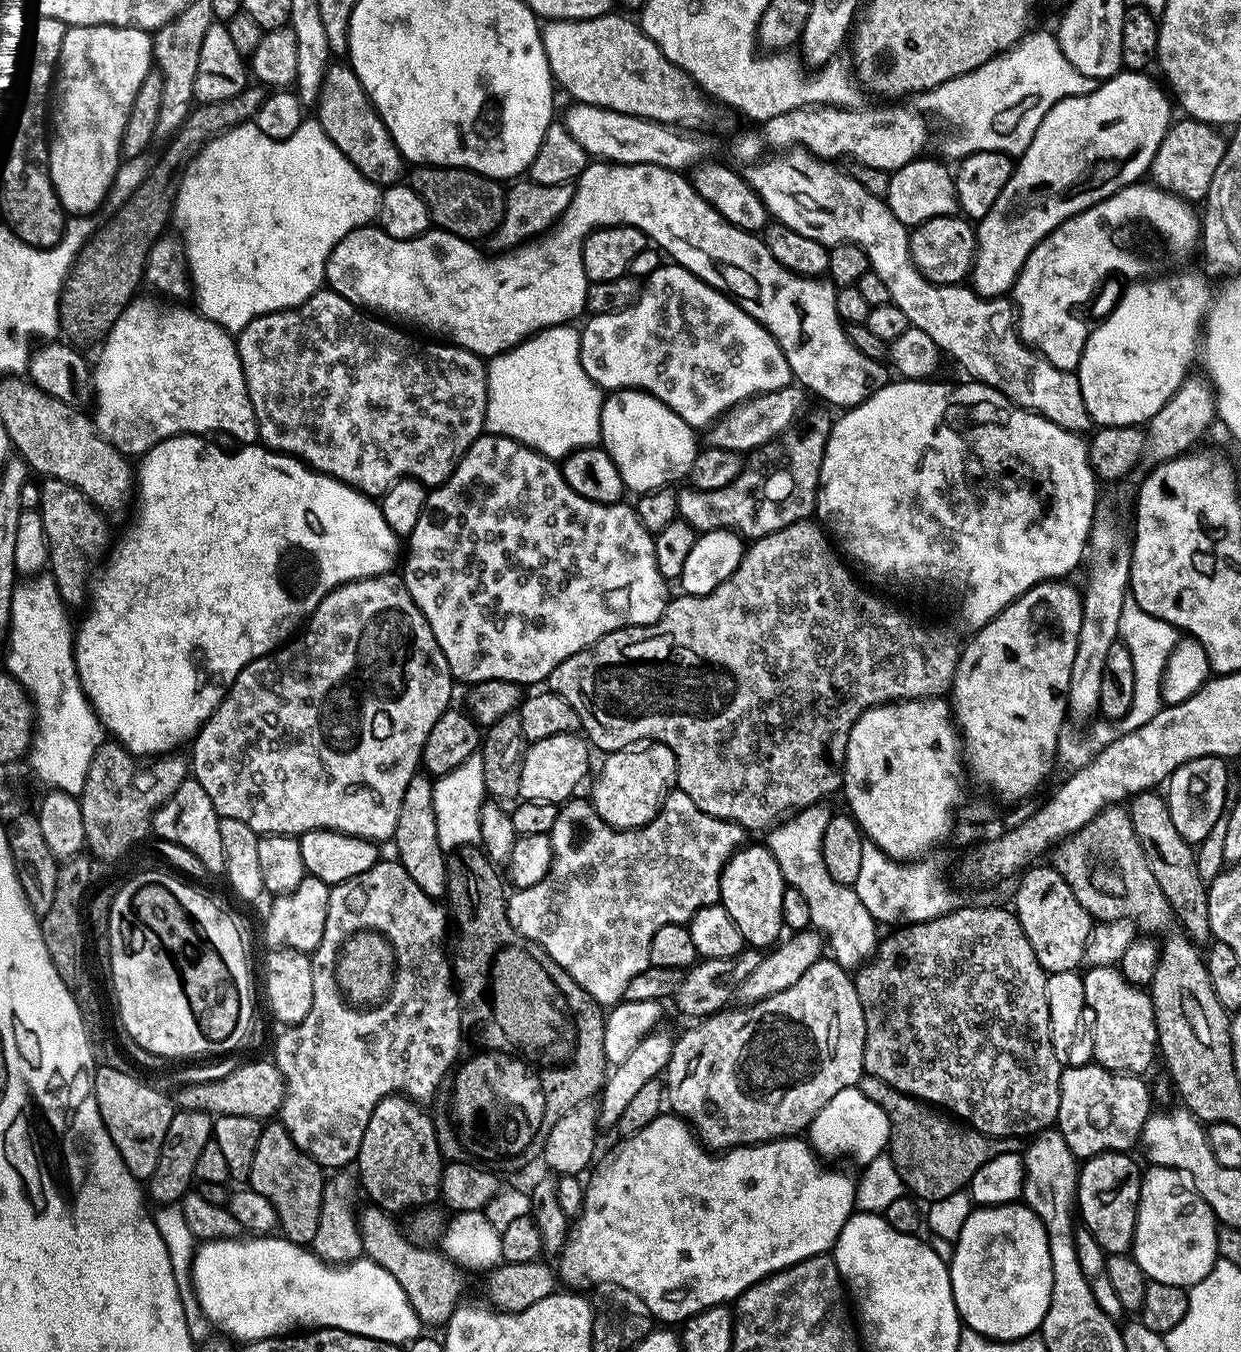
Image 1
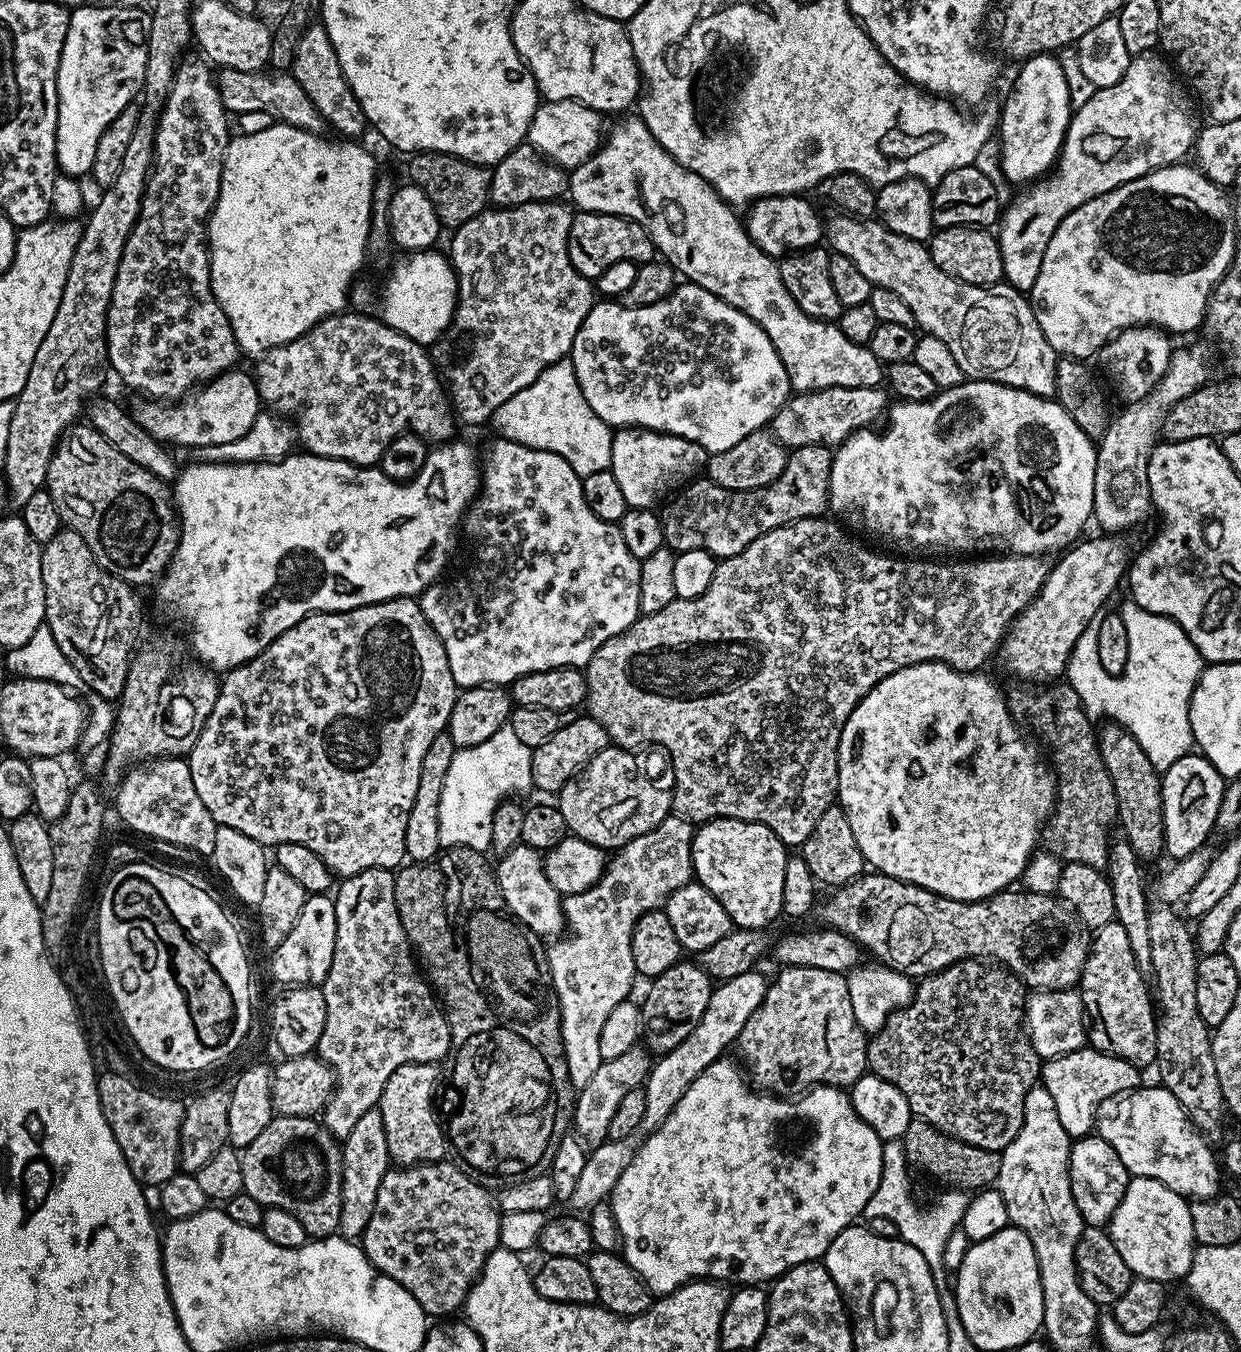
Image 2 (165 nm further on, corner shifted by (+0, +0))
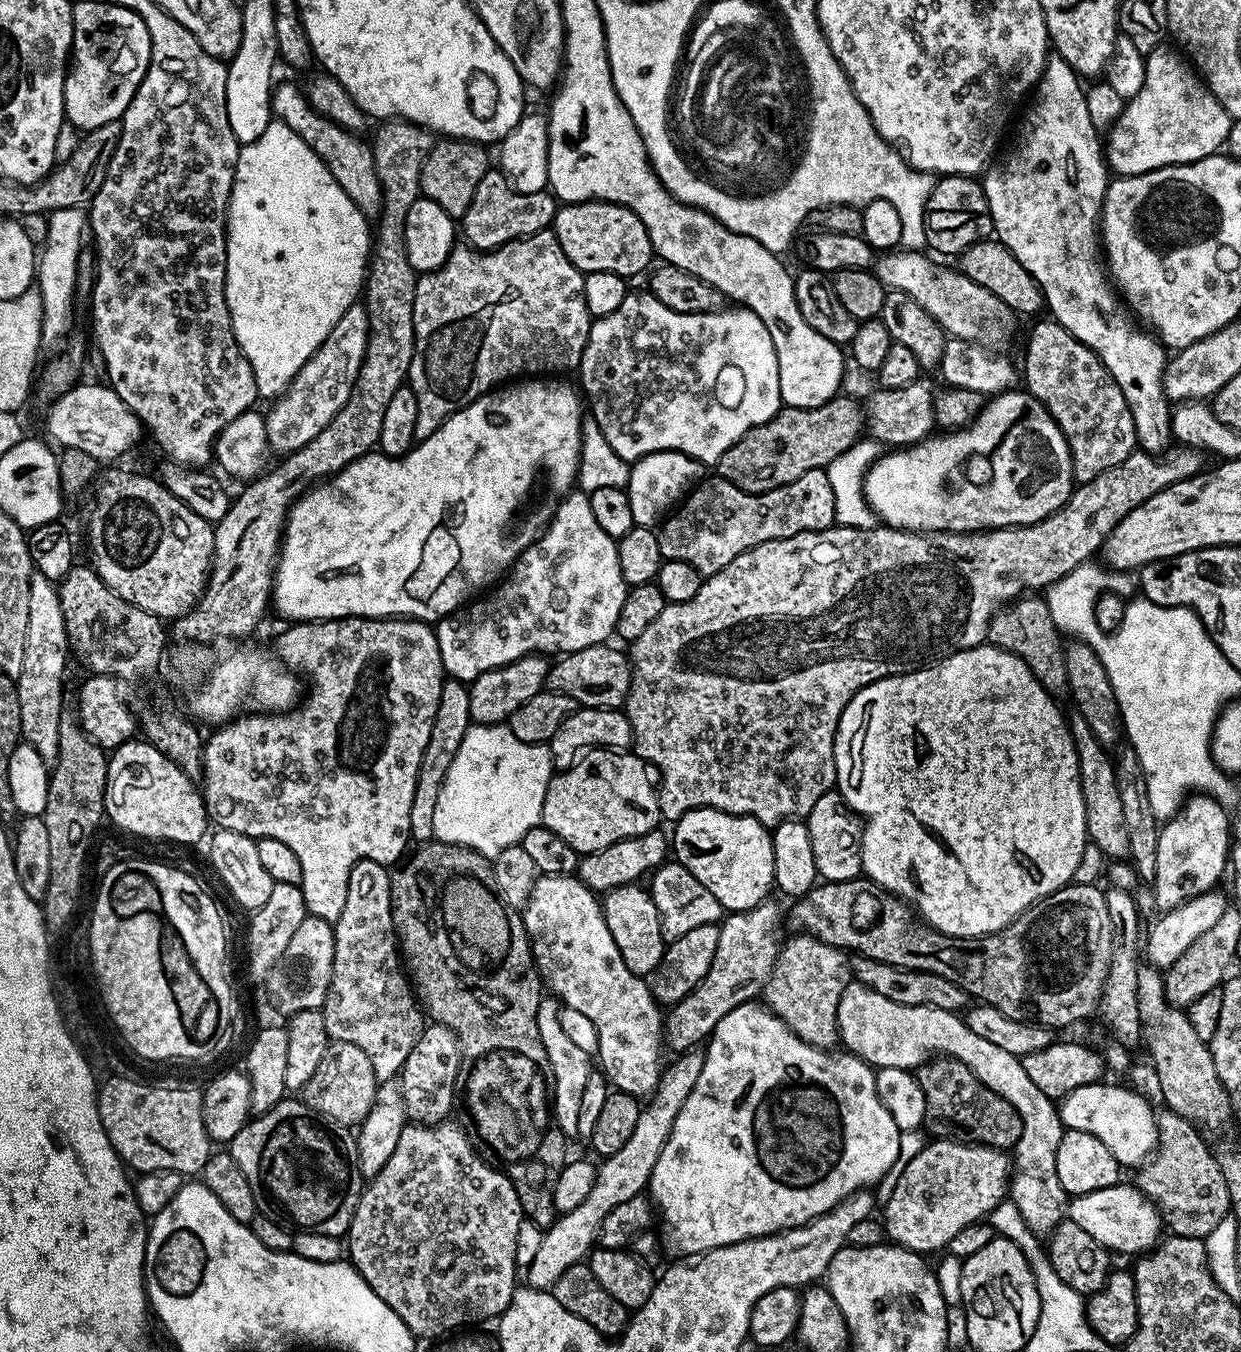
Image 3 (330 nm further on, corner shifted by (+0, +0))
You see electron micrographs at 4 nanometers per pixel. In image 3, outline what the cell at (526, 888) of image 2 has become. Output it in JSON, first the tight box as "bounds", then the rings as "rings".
{"bounds":[522,875,666,1098],"rings":[[[537,875],[528,903],[522,909],[522,919],[532,941],[532,959],[540,972],[541,981],[547,987],[549,984],[567,1007],[586,1014],[586,1018],[594,1022],[598,1030],[599,1067],[607,1083],[618,1092],[637,1098],[651,1097],[660,1084],[660,1051],[666,1048],[666,1020],[649,981],[635,976],[630,966],[622,962],[622,954],[618,954],[618,946],[614,946],[614,938],[610,938],[610,926],[606,926],[597,893],[587,888],[575,875]]]}

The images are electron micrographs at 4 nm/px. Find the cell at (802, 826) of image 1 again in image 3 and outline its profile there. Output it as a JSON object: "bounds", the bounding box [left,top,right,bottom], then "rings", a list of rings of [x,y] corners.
{"bounds":[838,982,1066,1234],"rings":[[[859,982],[849,984],[848,989],[842,994],[838,1008],[838,1024],[843,1047],[877,1069],[915,1070],[921,1064],[927,1064],[929,1060],[943,1054],[953,1060],[961,1060],[987,1088],[1009,1100],[1022,1118],[1022,1134],[1018,1138],[1014,1155],[1011,1157],[1010,1198],[1014,1206],[1018,1206],[1022,1218],[1026,1218],[1026,1226],[1030,1231],[1048,1234],[1060,1225],[1061,1220],[1066,1216],[1066,1194],[1062,1190],[1062,1182],[1058,1182],[1056,1155],[1058,1142],[1062,1142],[1066,1129],[1060,1120],[1059,1107],[1049,1096],[1042,1094],[1042,1090],[1038,1090],[1034,1082],[1030,1082],[1030,1077],[1026,1074],[1019,1056],[1002,1050],[1002,1046],[994,1046],[994,1042],[986,1042],[986,1038],[978,1038],[978,1034],[970,1030],[968,1021],[963,1015],[930,1006],[902,1006],[902,1002],[890,1002],[890,998],[882,998],[882,994],[870,990],[865,984]]]}

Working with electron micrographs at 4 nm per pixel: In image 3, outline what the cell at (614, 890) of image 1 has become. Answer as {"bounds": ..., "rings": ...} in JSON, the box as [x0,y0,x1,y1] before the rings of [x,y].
{"bounds":[538,998,594,1137],"rings":[[[556,998],[545,999],[538,1014],[538,1030],[542,1038],[542,1046],[546,1046],[548,1067],[550,1069],[550,1112],[554,1117],[555,1127],[564,1133],[565,1137],[576,1136],[578,1130],[578,1109],[582,1103],[582,1090],[586,1090],[586,1078],[594,1071],[594,1064],[590,1061],[590,1054],[581,1050],[562,1028],[560,1021],[561,1001]]]}

